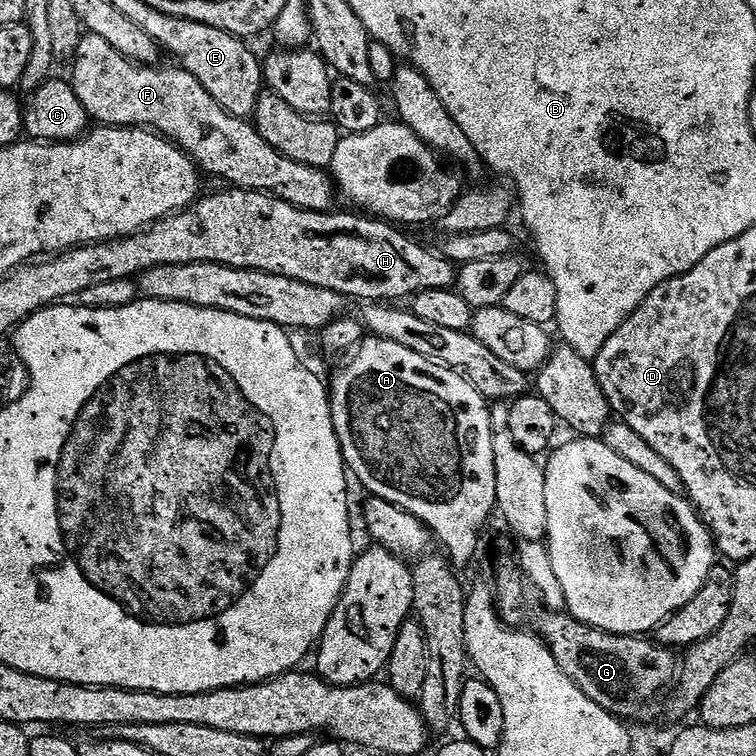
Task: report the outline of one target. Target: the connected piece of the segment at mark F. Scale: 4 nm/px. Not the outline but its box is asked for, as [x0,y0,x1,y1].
[70,34,338,212]

